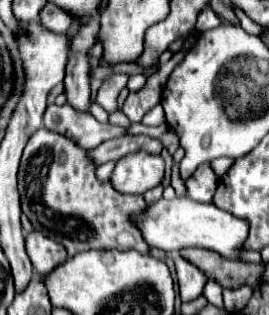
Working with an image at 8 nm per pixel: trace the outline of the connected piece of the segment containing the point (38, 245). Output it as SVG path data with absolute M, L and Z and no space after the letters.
M37 231L27 235L27 255L33 263L33 269L43 277L67 259L67 251L63 249L63 245L51 241L49 237L43 237Z

